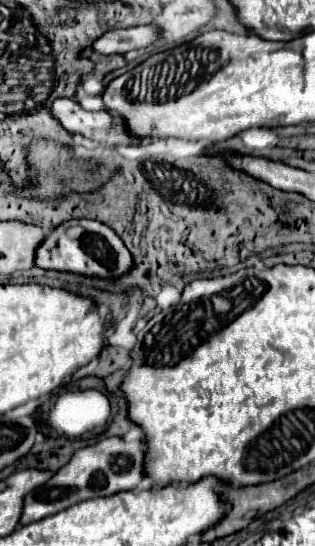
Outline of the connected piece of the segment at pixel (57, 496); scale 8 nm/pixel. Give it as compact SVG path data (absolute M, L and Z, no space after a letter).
M111 436L93 446L77 450L73 458L63 468L59 468L49 482L39 486L33 494L25 496L21 526L67 510L69 506L79 504L83 500L111 496L121 490L135 490L145 480L145 452L147 452L145 440L127 442L121 436Z

